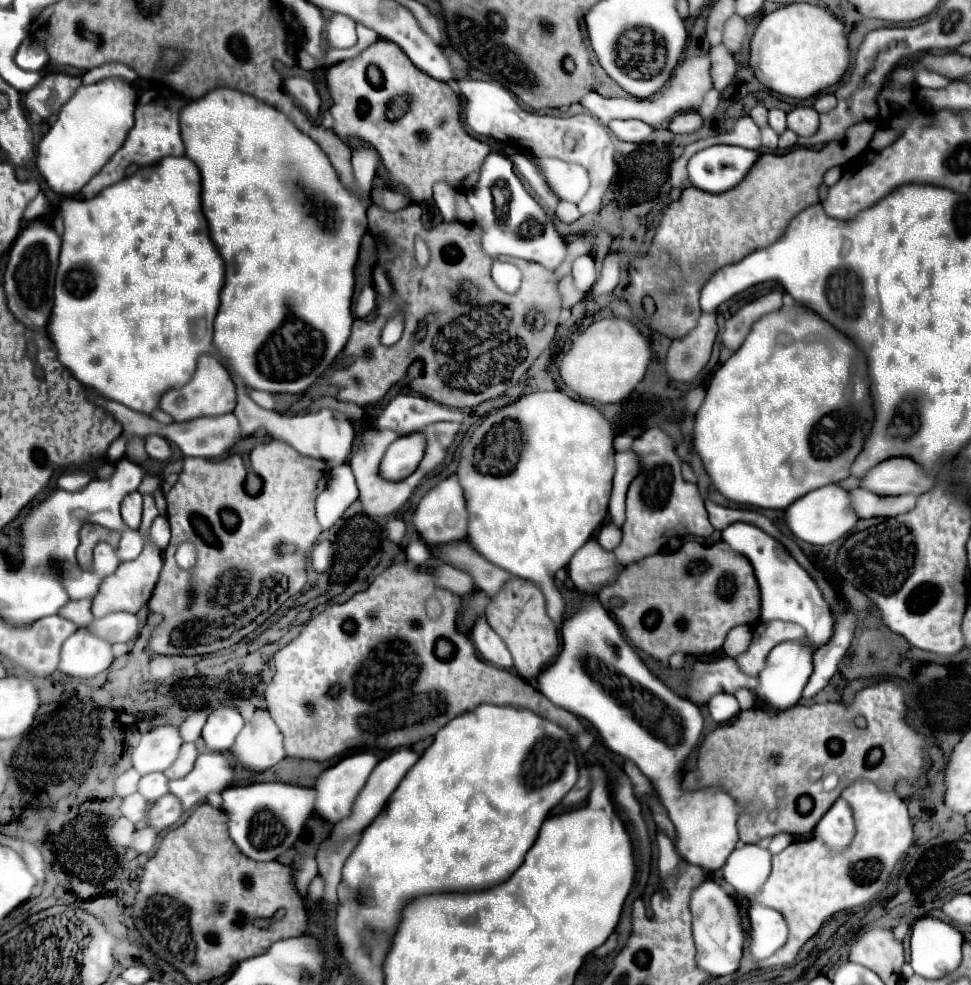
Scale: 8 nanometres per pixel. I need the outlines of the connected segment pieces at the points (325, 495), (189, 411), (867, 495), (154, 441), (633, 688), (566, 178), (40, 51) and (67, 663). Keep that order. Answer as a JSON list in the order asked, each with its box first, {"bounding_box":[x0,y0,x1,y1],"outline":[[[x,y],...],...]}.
[{"bounding_box":[317,468,357,530],"outline":[[[333,468],[327,488],[317,498],[317,520],[323,526],[323,530],[329,530],[357,498],[357,482],[351,468]]]},{"bounding_box":[161,356,235,422],"outline":[[[201,356],[197,362],[197,370],[189,384],[183,388],[173,388],[161,398],[161,410],[173,416],[175,422],[195,420],[197,416],[219,416],[219,414],[201,414],[201,412],[233,412],[235,408],[235,384],[229,372],[221,366],[221,362],[213,356]]]},{"bounding_box":[851,488,917,518],"outline":[[[858,488],[851,491],[853,500],[853,508],[857,512],[857,516],[861,518],[873,518],[873,516],[897,516],[897,514],[905,514],[909,512],[917,498],[915,496],[877,496],[869,491],[861,493]]]},{"bounding_box":[145,436,172,462],"outline":[[[147,436],[145,438],[145,450],[151,459],[161,462],[168,462],[172,455],[172,450],[169,448],[169,442],[161,436]]]},{"bounding_box":[539,594,741,872],"outline":[[[583,594],[583,602],[577,612],[565,620],[563,624],[563,650],[559,658],[543,670],[539,680],[539,692],[543,692],[553,704],[569,710],[575,716],[589,720],[599,736],[605,740],[605,746],[611,752],[617,752],[625,758],[625,748],[645,748],[645,776],[653,782],[655,790],[661,796],[663,806],[669,812],[671,822],[677,828],[677,846],[683,848],[699,848],[699,866],[713,872],[719,870],[729,854],[735,850],[739,834],[737,834],[737,818],[741,814],[741,806],[737,806],[735,798],[723,788],[703,788],[703,790],[683,790],[683,766],[689,754],[701,744],[705,718],[701,708],[693,702],[677,696],[669,686],[665,686],[653,672],[643,664],[631,644],[625,640],[619,624],[609,616],[609,612],[601,606],[595,596]]]},{"bounding_box":[535,158,589,202],"outline":[[[535,158],[551,190],[567,202],[581,202],[589,190],[589,174],[579,164],[569,164],[557,158]]]},{"bounding_box":[15,38,49,70],"outline":[[[25,38],[15,54],[15,64],[21,70],[43,70],[47,62],[49,62],[49,54],[45,46],[31,38]]]},{"bounding_box":[59,628,113,678],"outline":[[[79,628],[61,648],[59,670],[75,678],[93,678],[107,670],[113,660],[111,642],[93,636],[87,628]]]}]

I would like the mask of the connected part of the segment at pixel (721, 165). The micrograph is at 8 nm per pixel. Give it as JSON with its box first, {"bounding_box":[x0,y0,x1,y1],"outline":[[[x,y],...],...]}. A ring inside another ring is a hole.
{"bounding_box":[687,146,761,194],"outline":[[[709,146],[691,158],[687,168],[695,188],[721,194],[735,188],[759,156],[761,152],[739,146]]]}

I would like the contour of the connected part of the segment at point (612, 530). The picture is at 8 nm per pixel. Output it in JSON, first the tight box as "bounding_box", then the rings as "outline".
{"bounding_box":[597,524,621,550],"outline":[[[603,524],[603,528],[597,533],[597,542],[603,550],[615,550],[621,542],[621,530],[615,524]]]}

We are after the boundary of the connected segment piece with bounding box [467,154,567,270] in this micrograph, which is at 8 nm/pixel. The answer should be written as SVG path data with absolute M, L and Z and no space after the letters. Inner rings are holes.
M491 154L483 168L479 182L473 192L467 194L467 202L471 204L475 212L475 224L481 226L483 236L481 244L483 250L489 256L515 256L531 262L539 262L549 270L555 270L565 258L567 258L567 242L565 238L555 230L555 224L547 216L547 212L539 206L539 202L523 188L521 180L513 172L513 164L507 156L503 154ZM495 186L505 186L511 192L511 200L501 212L497 212L495 198L493 198L493 188Z

